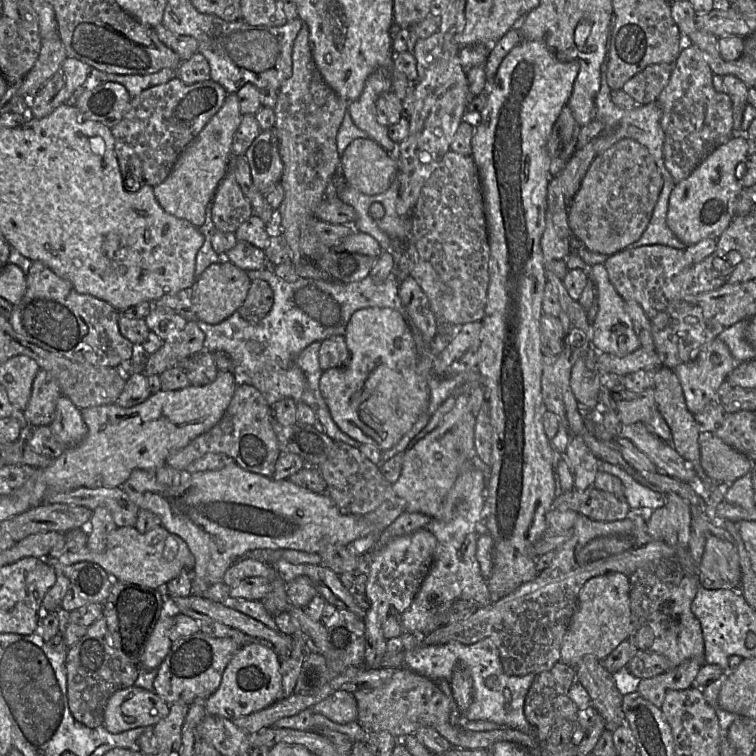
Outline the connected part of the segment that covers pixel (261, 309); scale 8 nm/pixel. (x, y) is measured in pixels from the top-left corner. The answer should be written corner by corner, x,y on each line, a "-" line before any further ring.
253,279
247,297
238,311
247,322
258,323
270,312
273,303
274,294
268,282

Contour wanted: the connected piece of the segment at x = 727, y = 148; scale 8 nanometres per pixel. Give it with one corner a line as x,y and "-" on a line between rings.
734,134
728,142
711,152
689,177
675,185
669,199
667,225
686,246
694,245
706,238
718,239
728,228
735,216
736,200
744,189
736,176
736,167
739,163
744,162
748,155
746,134

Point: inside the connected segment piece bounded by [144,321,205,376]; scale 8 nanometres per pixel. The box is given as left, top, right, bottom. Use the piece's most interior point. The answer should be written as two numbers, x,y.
190,342

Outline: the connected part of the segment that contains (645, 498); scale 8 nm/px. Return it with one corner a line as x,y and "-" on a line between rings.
599,459
598,470
616,476
621,480
625,500
631,512
651,514
653,510
663,507
667,502
667,494
649,489
616,465

